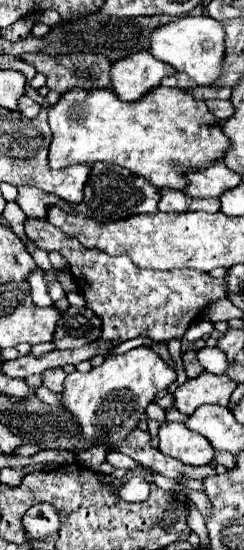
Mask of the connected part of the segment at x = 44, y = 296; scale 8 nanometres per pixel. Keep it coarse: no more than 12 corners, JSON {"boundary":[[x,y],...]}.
{"boundary":[[36,270],[28,278],[30,294],[36,306],[50,306],[42,270]]}

